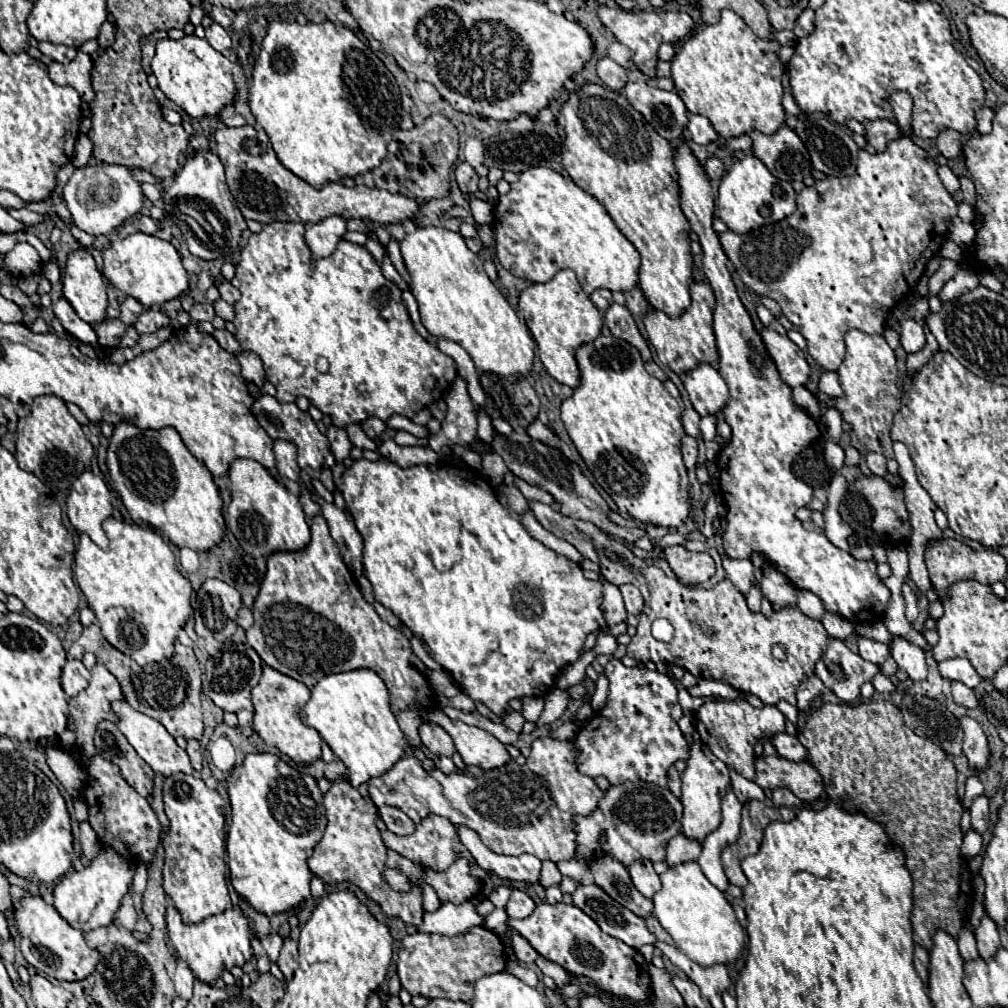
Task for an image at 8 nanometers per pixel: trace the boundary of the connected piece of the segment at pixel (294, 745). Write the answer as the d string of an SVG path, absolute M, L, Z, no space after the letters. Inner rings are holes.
M263 665L263 677L257 683L257 687L253 687L251 697L253 697L253 707L255 707L253 709L253 727L267 745L275 745L283 755L291 757L299 765L309 765L309 763L315 763L317 759L321 759L321 743L323 741L321 741L319 733L315 729L303 725L299 719L301 707L309 701L309 689L303 683L275 671L269 665Z

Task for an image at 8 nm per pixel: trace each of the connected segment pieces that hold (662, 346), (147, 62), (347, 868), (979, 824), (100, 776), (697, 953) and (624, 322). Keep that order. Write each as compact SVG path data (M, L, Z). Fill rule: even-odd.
M707 283L691 285L691 301L693 301L691 307L677 319L671 319L663 311L655 311L655 309L651 309L643 319L647 337L655 347L659 361L669 365L669 369L675 371L677 375L687 373L701 363L709 363L713 367L717 367L719 363L715 335L713 335L713 309L715 309L713 289Z
M153 33L153 35L149 35L149 37L143 37L143 39L141 39L143 71L147 73L147 77L149 77L149 85L151 85L153 89L157 87L157 79L155 79L155 75L153 75L153 71L151 71L151 59L153 59L153 55L155 55L155 43L159 41L159 39L157 39L157 35L159 35L159 33Z
M341 775L331 781L331 789L325 793L325 813L329 821L327 829L307 861L311 873L329 885L357 885L371 901L381 907L387 917L399 917L405 925L419 927L423 919L421 887L413 885L409 891L393 891L383 879L387 847L381 839L381 831L375 825L379 819L375 803L369 797L361 797L361 793L349 783L347 775Z
M985 795L977 797L975 803L971 805L969 809L971 813L971 829L977 831L979 835L983 835L987 831L987 825L989 825L989 801Z
M95 757L87 767L87 789L85 789L85 801L89 805L89 823L93 825L99 841L103 845L113 847L119 855L123 855L129 863L137 863L143 859L147 865L153 859L153 851L159 843L161 823L151 809L149 801L141 797L133 787L127 785L127 781L121 777L117 765L105 761L103 757Z
M695 861L679 863L675 867L669 867L661 875L661 883L661 891L657 891L657 895L653 897L653 915L673 937L677 949L701 967L735 963L743 951L745 931L739 925L735 911L725 895L703 875L701 867Z
M611 303L611 307L605 311L605 325L609 327L611 335L613 337L619 337L627 343L631 343L633 347L639 349L643 361L649 361L651 359L651 351L649 351L649 345L647 341L641 337L631 313L627 311L627 307L623 305L617 305L617 303Z

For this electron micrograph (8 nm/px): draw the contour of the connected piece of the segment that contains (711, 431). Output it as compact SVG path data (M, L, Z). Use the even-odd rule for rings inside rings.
M713 415L701 419L699 429L701 429L701 435L703 435L705 441L711 441L711 439L715 437L715 425L717 425L717 423L715 423L715 417L713 417Z

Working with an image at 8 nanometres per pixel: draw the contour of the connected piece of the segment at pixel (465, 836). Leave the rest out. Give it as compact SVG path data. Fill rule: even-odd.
M459 825L457 831L463 845L471 851L471 855L485 871L493 871L501 879L515 879L515 881L527 881L527 883L535 883L539 879L542 861L535 855L519 855L519 857L497 855L481 843L479 835L473 829Z

